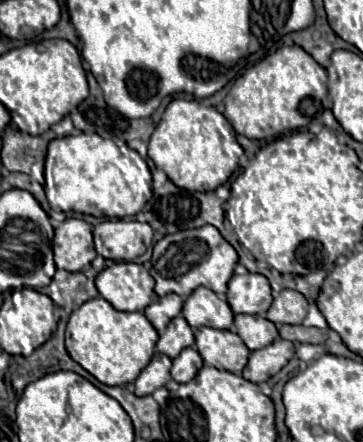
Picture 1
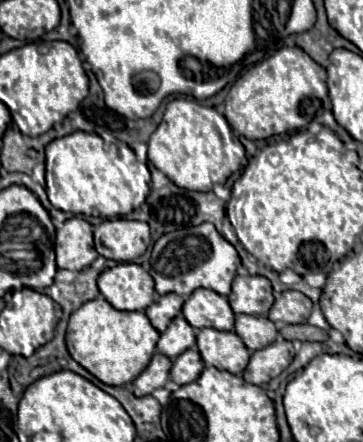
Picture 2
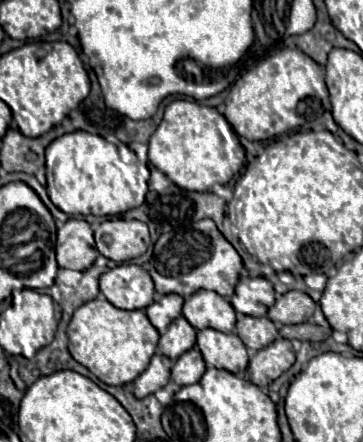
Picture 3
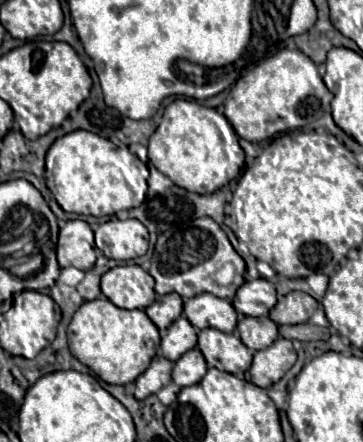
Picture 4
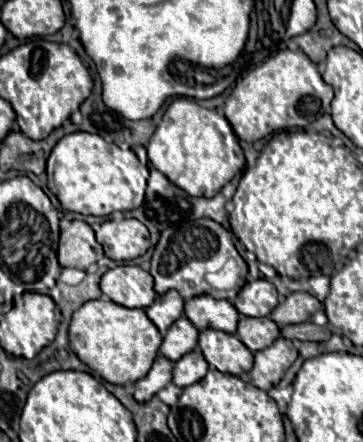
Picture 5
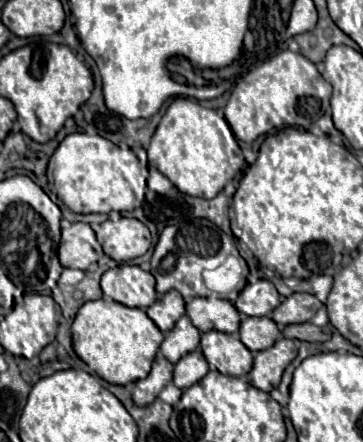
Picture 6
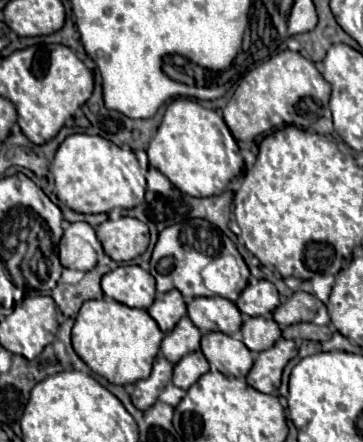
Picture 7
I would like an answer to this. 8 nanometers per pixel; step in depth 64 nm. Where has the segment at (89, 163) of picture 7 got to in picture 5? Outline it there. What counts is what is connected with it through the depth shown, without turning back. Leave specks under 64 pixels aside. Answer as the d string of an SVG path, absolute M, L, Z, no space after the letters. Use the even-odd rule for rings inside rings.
M72 132L52 150L46 162L46 174L47 185L64 210L84 216L108 216L116 210L134 210L144 203L149 169L128 148L122 150L98 134Z

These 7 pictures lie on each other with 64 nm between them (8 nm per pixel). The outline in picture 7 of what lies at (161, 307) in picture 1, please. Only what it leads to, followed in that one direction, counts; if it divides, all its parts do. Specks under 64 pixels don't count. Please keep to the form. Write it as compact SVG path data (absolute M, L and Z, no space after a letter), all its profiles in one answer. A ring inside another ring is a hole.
M170 290L166 294L156 296L154 304L148 308L148 314L156 320L160 330L168 334L186 314L186 302L178 290Z

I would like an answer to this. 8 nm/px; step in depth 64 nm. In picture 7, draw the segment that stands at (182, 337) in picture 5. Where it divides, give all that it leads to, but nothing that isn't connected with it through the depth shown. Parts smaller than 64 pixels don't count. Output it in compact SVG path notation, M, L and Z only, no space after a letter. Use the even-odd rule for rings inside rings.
M184 316L172 332L168 332L162 340L162 354L176 364L182 356L196 352L200 348L200 330L192 324L188 316Z

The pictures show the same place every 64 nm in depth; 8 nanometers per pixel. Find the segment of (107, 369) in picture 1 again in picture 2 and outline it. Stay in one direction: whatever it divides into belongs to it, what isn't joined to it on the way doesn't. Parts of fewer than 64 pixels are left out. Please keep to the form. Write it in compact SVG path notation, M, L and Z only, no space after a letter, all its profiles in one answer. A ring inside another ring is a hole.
M98 296L72 312L66 332L66 346L70 356L100 382L110 386L132 382L148 366L156 342L158 332L152 328L144 312L120 312L104 296Z

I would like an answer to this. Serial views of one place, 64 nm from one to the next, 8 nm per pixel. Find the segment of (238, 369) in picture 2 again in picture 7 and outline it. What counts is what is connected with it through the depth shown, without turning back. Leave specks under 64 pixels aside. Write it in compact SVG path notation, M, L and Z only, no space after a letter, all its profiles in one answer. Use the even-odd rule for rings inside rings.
M208 332L202 336L202 352L210 362L212 370L224 376L244 378L252 368L252 352L242 340L224 332Z

